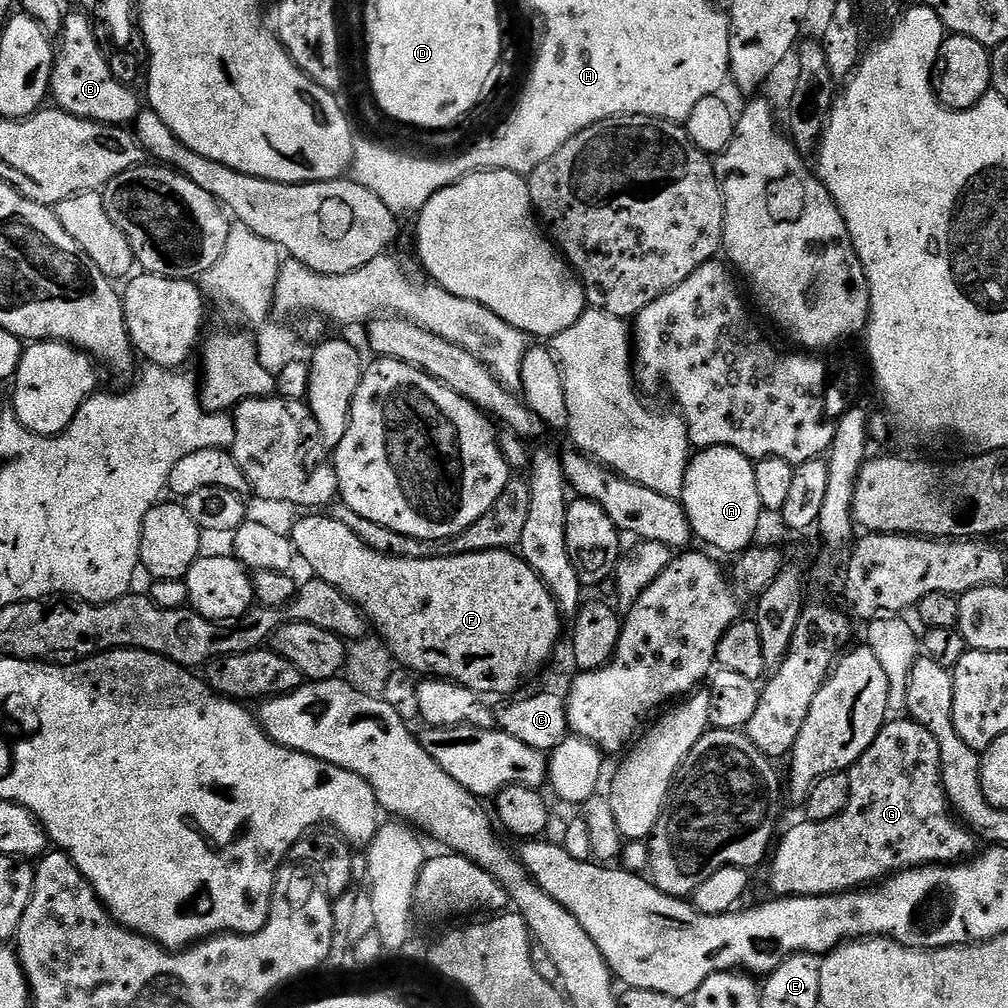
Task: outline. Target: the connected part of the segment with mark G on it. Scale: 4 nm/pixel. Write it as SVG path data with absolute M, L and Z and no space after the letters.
M911 718L889 719L885 723L883 730L878 734L878 738L874 738L874 742L870 742L870 746L864 751L862 758L858 758L858 762L852 764L847 774L850 778L850 802L846 802L846 810L842 810L842 814L838 814L826 822L808 820L803 822L804 824L796 824L784 837L782 837L783 835L779 837L778 843L770 856L770 861L772 860L772 888L776 891L773 893L777 897L834 896L841 892L851 892L865 886L875 885L877 882L883 882L888 877L895 876L898 872L904 872L907 868L922 868L926 864L955 864L964 862L977 851L977 837L950 811L948 796L944 793L944 780L940 776L940 747L936 741L936 735L932 733L929 725L919 724Z

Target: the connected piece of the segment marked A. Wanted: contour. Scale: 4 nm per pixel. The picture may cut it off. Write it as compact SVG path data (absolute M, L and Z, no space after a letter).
M705 448L689 459L682 503L692 527L692 535L697 541L705 540L710 547L717 548L720 552L732 552L731 554L739 554L753 547L755 540L752 539L760 528L760 516L762 517L758 482L754 482L755 473L755 463L733 448Z

